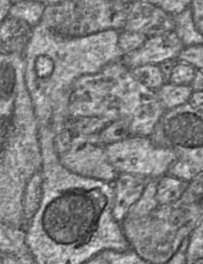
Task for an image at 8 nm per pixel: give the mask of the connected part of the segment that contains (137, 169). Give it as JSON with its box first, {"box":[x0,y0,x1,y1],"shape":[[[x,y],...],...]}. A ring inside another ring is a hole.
{"box":[105,136,175,179],"shape":[[[146,136],[127,138],[105,146],[107,158],[119,173],[130,173],[147,179],[161,178],[175,160],[173,150],[155,145]]]}

